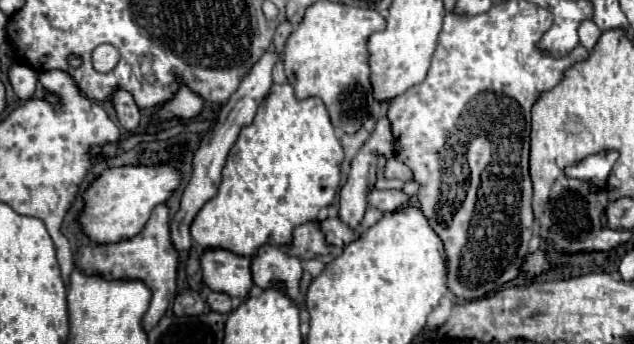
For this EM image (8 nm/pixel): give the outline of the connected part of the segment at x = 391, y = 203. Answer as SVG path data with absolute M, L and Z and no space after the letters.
M373 189L367 195L367 203L369 203L369 207L375 207L379 211L397 211L403 205L409 203L409 195L405 195L403 191L379 191L379 189Z

